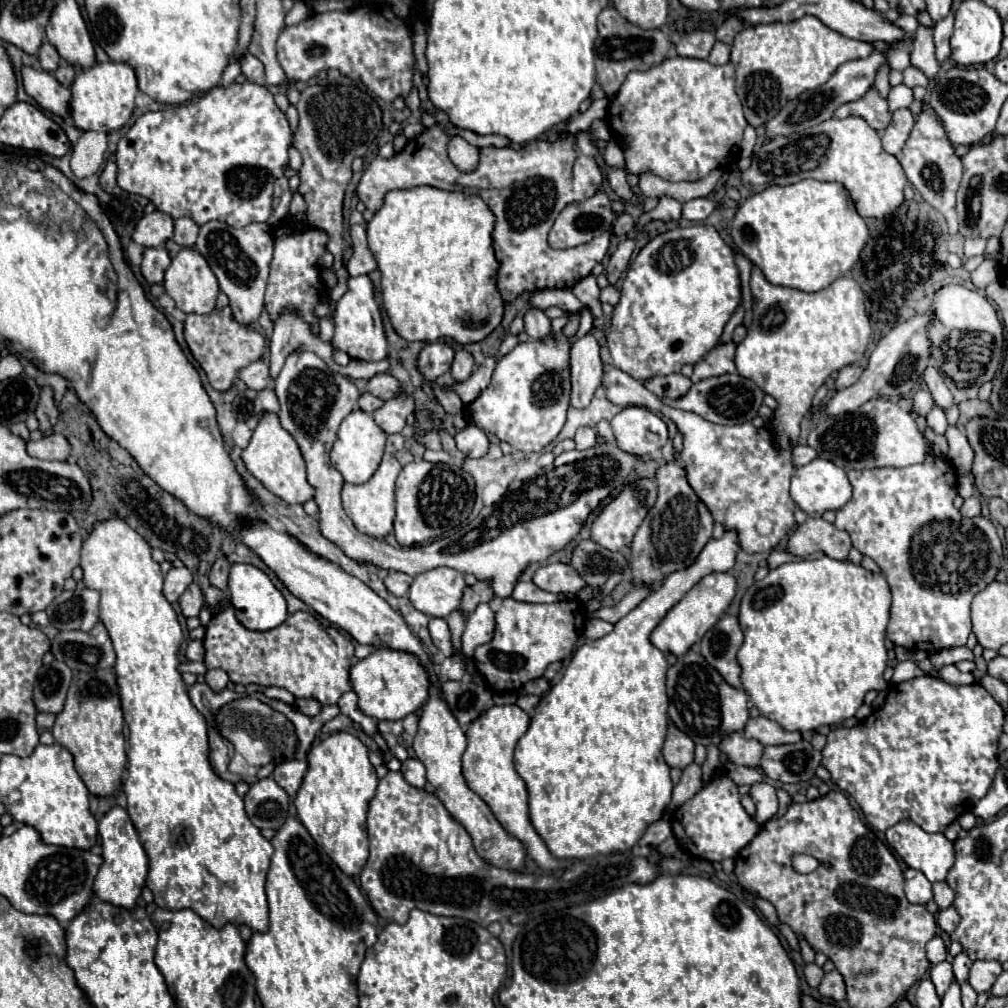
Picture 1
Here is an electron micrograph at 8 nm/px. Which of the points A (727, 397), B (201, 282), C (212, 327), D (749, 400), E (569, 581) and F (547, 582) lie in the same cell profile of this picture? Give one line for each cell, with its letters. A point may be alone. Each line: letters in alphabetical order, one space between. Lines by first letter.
A D
B
C
E F

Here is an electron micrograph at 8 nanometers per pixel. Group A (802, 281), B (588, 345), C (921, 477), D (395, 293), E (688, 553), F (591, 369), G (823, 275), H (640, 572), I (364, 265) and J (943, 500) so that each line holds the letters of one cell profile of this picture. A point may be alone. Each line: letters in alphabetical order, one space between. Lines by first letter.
A G
B F
C J
D
E H
I

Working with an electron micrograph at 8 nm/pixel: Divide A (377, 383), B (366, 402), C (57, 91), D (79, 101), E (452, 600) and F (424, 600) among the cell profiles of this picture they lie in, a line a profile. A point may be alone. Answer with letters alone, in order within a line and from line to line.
A
B
C
D
E F

